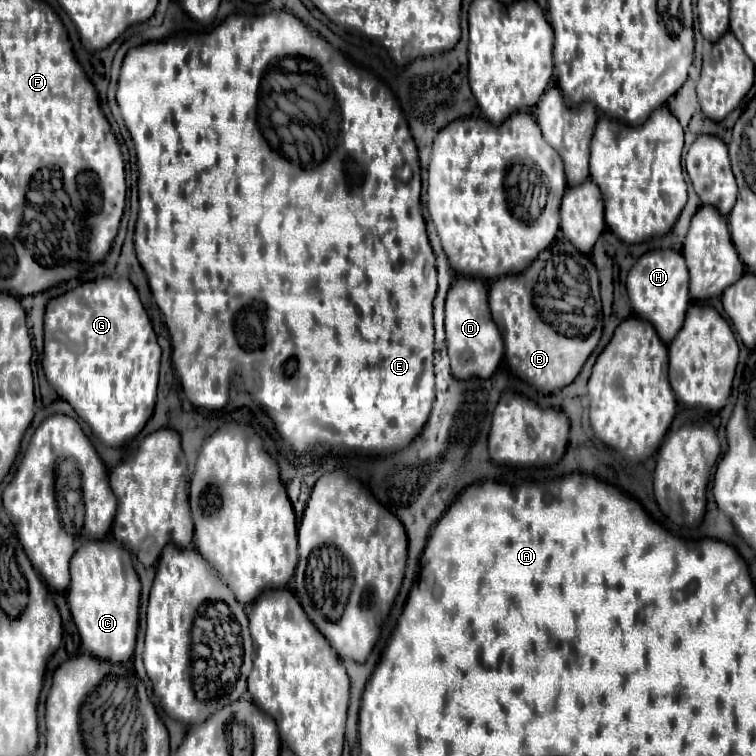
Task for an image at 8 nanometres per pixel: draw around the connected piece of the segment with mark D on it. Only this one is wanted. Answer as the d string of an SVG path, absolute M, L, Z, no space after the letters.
M458 277L446 297L446 347L452 375L466 381L468 377L492 377L504 355L504 341L488 309L488 293L482 281Z

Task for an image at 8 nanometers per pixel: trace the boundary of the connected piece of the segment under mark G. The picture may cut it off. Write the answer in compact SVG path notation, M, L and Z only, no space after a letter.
M100 277L52 299L44 315L42 369L58 397L74 407L104 445L122 447L134 439L152 417L160 370L160 345L144 305L140 307L140 297L134 285L126 277Z

